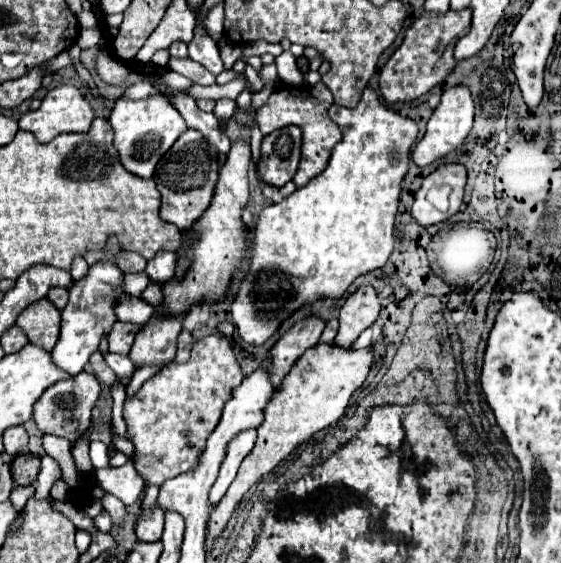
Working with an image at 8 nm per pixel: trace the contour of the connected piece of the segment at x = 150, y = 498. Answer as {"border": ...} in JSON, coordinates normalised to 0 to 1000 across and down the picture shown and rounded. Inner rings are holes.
{"border":[[[264,863],[257,874],[250,917],[242,927],[242,952],[253,963],[282,963],[292,938],[292,906],[282,899],[282,863]]]}

